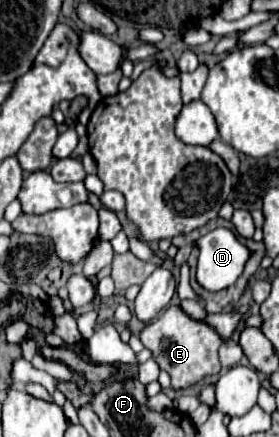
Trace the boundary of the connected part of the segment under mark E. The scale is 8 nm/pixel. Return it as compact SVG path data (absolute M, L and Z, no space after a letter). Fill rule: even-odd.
M179 306L165 308L155 320L151 320L139 334L145 348L151 350L153 360L171 376L173 390L185 390L199 384L203 378L221 372L217 350L221 346L219 334L205 322L189 318Z

